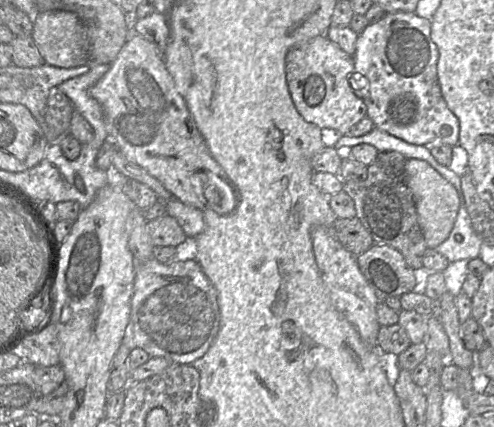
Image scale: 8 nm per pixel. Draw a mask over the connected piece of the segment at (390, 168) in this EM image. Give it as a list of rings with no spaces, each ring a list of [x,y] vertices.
[[[396,151],[379,152],[372,164],[367,166],[368,175],[362,182],[343,181],[343,190],[354,201],[356,217],[370,233],[375,245],[388,245],[398,250],[414,271],[424,271],[423,255],[428,249],[419,225],[416,203],[405,176],[407,158]]]

